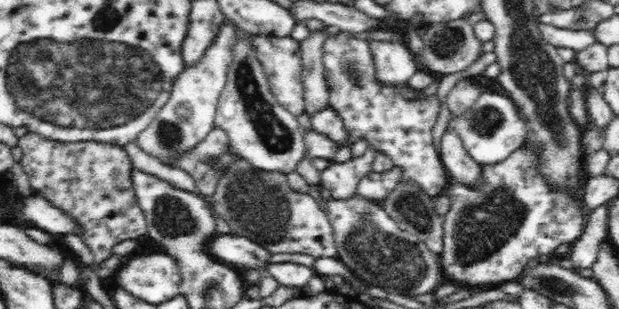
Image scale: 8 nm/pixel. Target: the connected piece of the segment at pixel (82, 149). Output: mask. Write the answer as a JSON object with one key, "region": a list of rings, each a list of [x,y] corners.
{"region":[[[30,131],[18,140],[18,145],[22,149],[22,168],[28,175],[34,194],[50,201],[52,206],[72,215],[76,222],[80,223],[83,232],[78,235],[94,255],[93,267],[97,267],[105,259],[110,258],[113,254],[112,247],[119,242],[147,234],[145,211],[138,205],[135,190],[131,184],[132,163],[121,146],[96,141],[51,141]]]}

